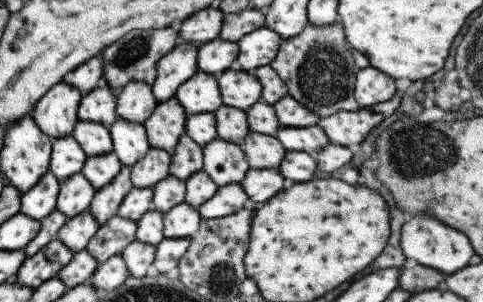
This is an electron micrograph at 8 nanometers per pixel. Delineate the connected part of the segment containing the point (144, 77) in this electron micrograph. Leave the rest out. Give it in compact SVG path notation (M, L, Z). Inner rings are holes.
M167 26L165 28L149 28L149 30L130 30L119 40L106 46L101 54L101 68L104 68L106 86L114 92L124 84L135 80L143 84L153 84L155 80L157 61L165 56L178 43L178 31Z

